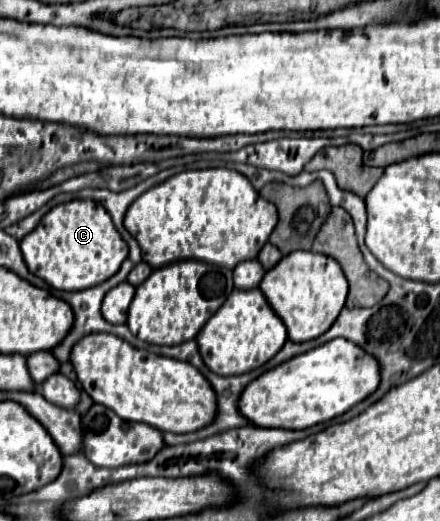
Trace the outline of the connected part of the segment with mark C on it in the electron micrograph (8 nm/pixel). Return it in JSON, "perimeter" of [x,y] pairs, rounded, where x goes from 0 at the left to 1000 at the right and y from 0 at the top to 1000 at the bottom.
{"perimeter":[[[161,384],[161,388],[116,399],[102,411],[102,418],[93,418],[93,426],[84,430],[84,441],[66,445],[48,461],[48,484],[52,484],[66,522],[98,534],[116,553],[125,553],[125,557],[193,557],[193,553],[220,549],[220,545],[239,541],[243,534],[252,534],[270,518],[275,503],[289,495],[293,476],[280,464],[280,457],[270,453],[270,445],[261,441],[243,403],[230,392],[220,392],[211,384]]]}

